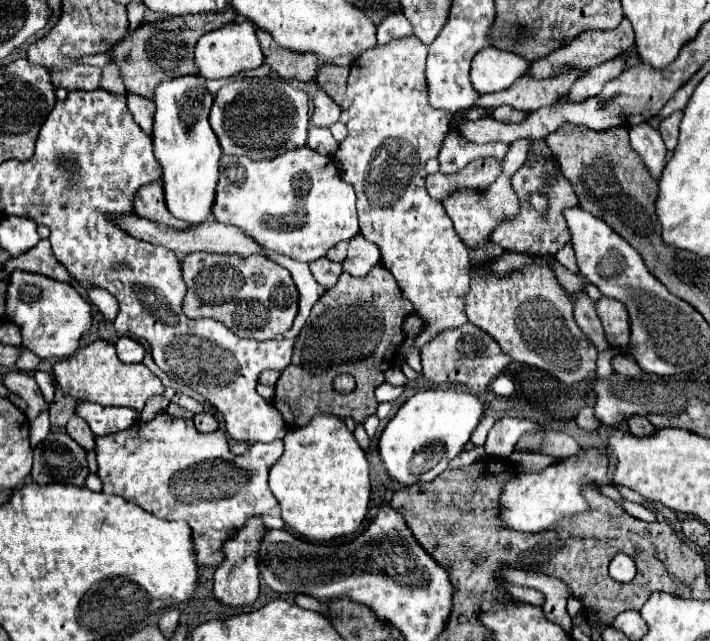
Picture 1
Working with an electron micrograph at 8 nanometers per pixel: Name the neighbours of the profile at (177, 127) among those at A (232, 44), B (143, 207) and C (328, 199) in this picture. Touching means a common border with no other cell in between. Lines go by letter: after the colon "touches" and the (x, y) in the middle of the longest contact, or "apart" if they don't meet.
A: touches (202, 77)
B: touches (167, 206)
C: touches (217, 183)

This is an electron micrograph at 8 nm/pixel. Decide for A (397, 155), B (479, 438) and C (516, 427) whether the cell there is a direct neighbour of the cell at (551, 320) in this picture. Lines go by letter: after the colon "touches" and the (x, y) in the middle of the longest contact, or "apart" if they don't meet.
A: touches (466, 294)
B: apart
C: apart

